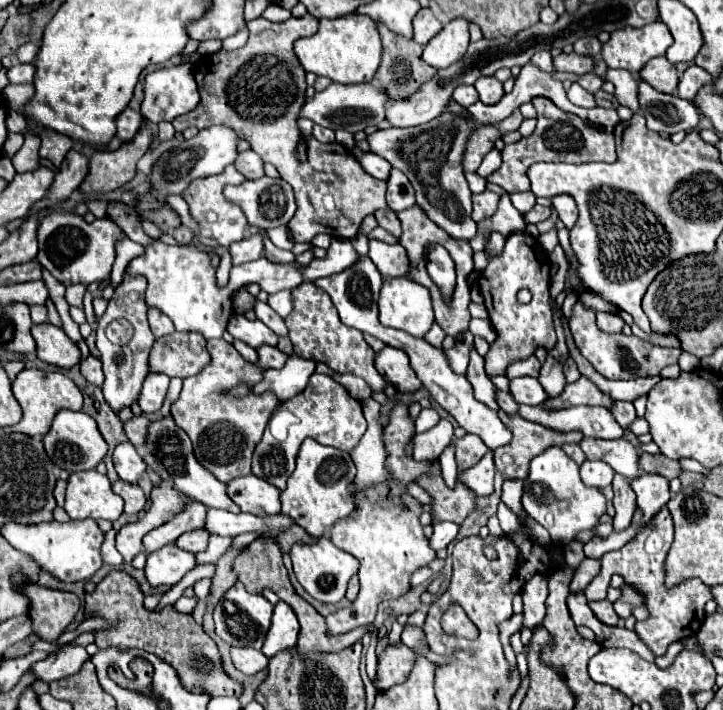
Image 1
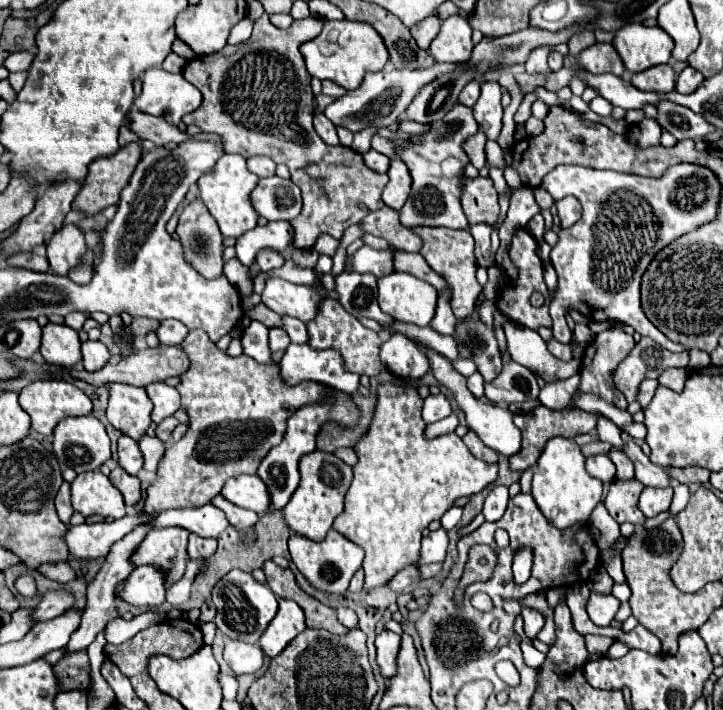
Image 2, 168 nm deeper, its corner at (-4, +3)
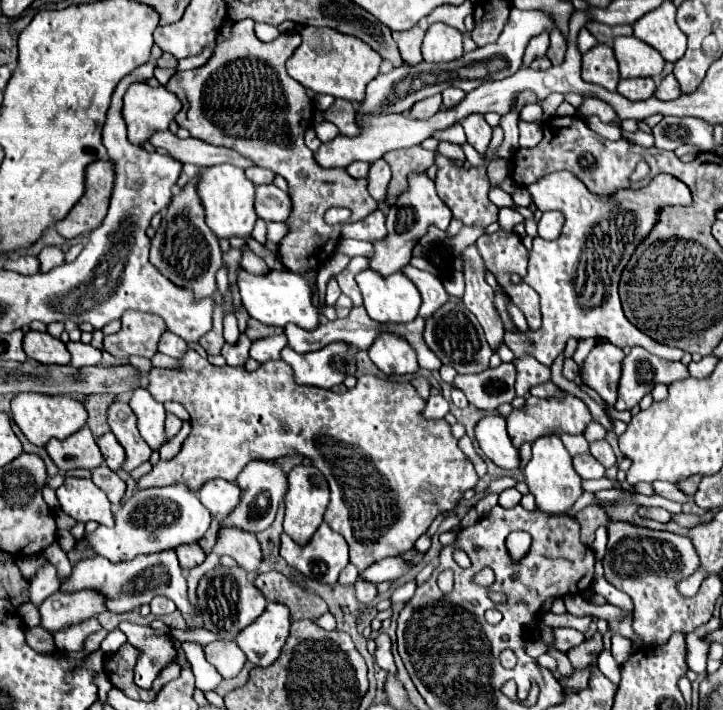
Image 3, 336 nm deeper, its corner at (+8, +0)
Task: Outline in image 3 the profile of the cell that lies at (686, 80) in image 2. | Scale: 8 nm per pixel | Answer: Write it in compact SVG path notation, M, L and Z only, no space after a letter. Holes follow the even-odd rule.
M668 74L668 76L660 82L660 86L656 88L654 96L656 96L658 100L664 100L664 102L668 102L668 100L676 100L676 98L680 96L680 86L676 86L676 78L674 78L674 74Z

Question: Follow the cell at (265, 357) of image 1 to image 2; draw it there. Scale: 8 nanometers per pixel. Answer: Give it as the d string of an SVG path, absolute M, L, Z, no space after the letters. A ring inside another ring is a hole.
M252 321L244 333L242 333L242 347L244 353L254 357L258 363L270 365L272 361L272 351L268 345L268 327L262 325L260 321Z

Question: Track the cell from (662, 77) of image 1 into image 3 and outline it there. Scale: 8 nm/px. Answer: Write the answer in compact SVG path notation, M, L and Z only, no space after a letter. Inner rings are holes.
M632 78L632 80L618 82L618 94L622 94L628 100L634 100L634 102L650 98L654 94L654 90L656 90L656 84L652 78L650 80L648 78L636 78L636 80Z

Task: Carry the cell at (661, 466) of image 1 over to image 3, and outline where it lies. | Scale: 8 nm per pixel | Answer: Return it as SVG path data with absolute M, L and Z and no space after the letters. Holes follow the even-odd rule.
M696 474L696 476L690 476L690 478L686 478L684 482L678 482L678 486L680 486L680 490L684 490L684 494L688 494L688 496L694 496L694 492L698 490L698 484L700 484L700 480L702 480L702 476L700 476L700 474Z

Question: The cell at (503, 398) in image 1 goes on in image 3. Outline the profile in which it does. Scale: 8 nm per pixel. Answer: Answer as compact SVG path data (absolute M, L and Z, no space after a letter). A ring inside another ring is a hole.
M446 302L430 318L426 318L424 342L442 360L442 364L456 368L458 374L478 374L486 370L492 356L488 342L484 342L484 330L480 330L480 322L476 322L476 316L460 302Z

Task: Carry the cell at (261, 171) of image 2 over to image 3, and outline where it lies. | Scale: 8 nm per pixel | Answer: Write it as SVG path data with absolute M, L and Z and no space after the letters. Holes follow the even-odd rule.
M252 166L252 168L246 170L246 176L248 176L256 186L260 186L260 184L272 184L276 174L274 174L272 170L266 170L266 168L260 168L260 166Z

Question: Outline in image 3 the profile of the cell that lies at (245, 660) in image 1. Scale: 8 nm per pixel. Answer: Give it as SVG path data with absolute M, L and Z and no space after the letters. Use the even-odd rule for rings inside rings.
M212 642L204 646L204 654L208 662L224 676L224 678L234 678L242 670L246 656L244 652L236 646L236 642Z

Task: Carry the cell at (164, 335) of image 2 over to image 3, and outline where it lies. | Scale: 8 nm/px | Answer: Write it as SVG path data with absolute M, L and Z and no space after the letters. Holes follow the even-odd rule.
M164 332L162 338L160 338L160 346L158 346L158 350L160 350L162 354L172 356L172 358L180 358L180 356L186 354L188 344L186 344L182 338L176 338L176 334L172 334L172 332Z

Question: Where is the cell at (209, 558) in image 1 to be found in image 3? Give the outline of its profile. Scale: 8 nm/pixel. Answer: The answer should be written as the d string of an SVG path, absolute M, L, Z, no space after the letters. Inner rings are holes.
M156 596L152 599L152 602L150 602L150 612L152 612L154 616L164 616L164 614L172 614L174 610L176 610L174 602L164 596Z

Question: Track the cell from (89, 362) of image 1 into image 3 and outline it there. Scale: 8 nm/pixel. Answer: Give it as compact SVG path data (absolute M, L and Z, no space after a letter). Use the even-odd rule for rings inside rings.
M68 342L66 346L68 346L68 352L72 356L70 366L80 368L80 366L98 366L100 364L102 352L96 350L94 346L82 344L82 342Z

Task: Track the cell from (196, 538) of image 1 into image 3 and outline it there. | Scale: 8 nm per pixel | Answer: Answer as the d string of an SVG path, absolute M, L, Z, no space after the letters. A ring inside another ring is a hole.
M194 542L194 544L184 544L184 546L178 546L176 548L176 556L180 560L180 566L182 568L194 568L198 564L202 564L206 560L206 554L204 550Z

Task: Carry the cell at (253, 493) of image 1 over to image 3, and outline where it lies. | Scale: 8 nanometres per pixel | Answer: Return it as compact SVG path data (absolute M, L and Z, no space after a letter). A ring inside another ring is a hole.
M210 480L198 490L198 498L212 516L226 516L240 502L240 488L234 486L234 482Z

